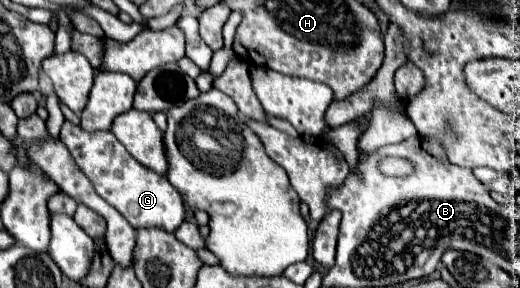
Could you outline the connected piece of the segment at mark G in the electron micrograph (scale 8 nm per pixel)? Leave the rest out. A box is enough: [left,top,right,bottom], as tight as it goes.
[60,122,186,232]

